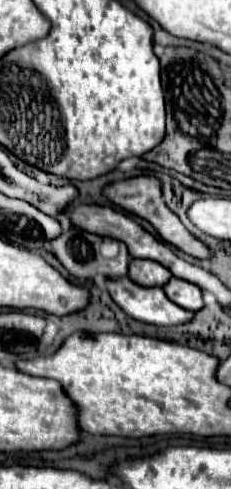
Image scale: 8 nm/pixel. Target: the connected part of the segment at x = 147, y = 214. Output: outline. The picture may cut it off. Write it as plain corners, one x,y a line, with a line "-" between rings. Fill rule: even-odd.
141,175
141,177
117,181
117,183
113,183
113,185
103,187
103,195
105,195
109,201
113,201
115,205
119,205
121,209
125,209
125,211
129,211
129,213
133,213
133,215
137,215
137,217
149,221
149,223
157,229
157,233
159,233
167,243
179,247
183,253
189,253
189,255
199,257
199,259
209,257
209,249
205,249
205,245
203,245
201,241
197,241
197,239
183,227
183,223
179,221
179,217
165,205
163,197
161,197
161,183
159,183
159,179
-
115,189
119,191
119,197
117,197
117,193
113,193

